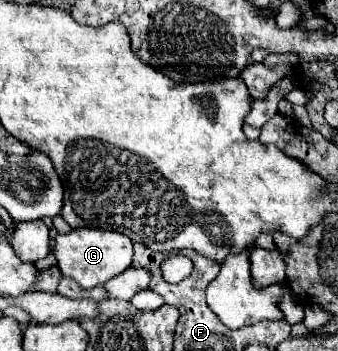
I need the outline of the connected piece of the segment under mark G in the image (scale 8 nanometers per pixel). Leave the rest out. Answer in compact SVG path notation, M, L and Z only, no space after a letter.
M81 227L81 229L73 229L67 235L57 235L55 241L57 241L55 243L57 267L61 269L63 277L69 277L69 279L77 281L83 289L91 289L95 285L107 283L115 275L123 273L133 261L133 243L131 243L131 239L117 233L117 231Z

